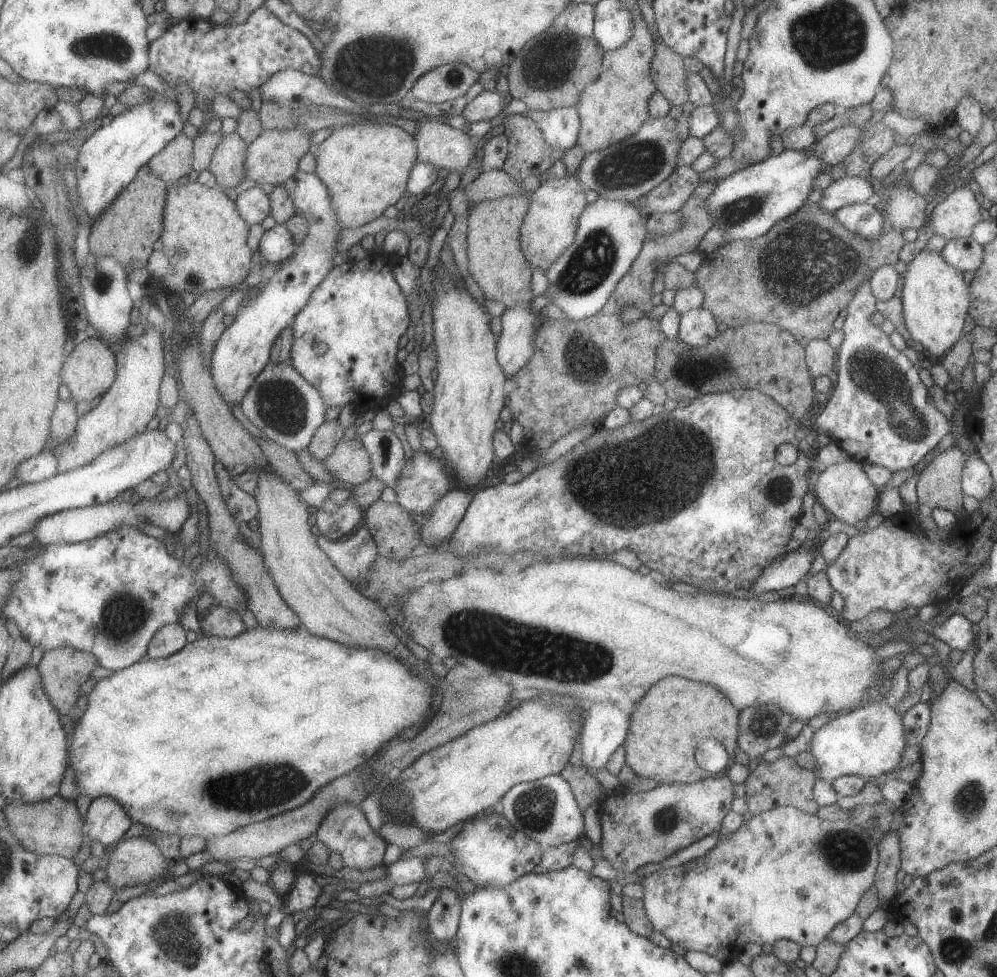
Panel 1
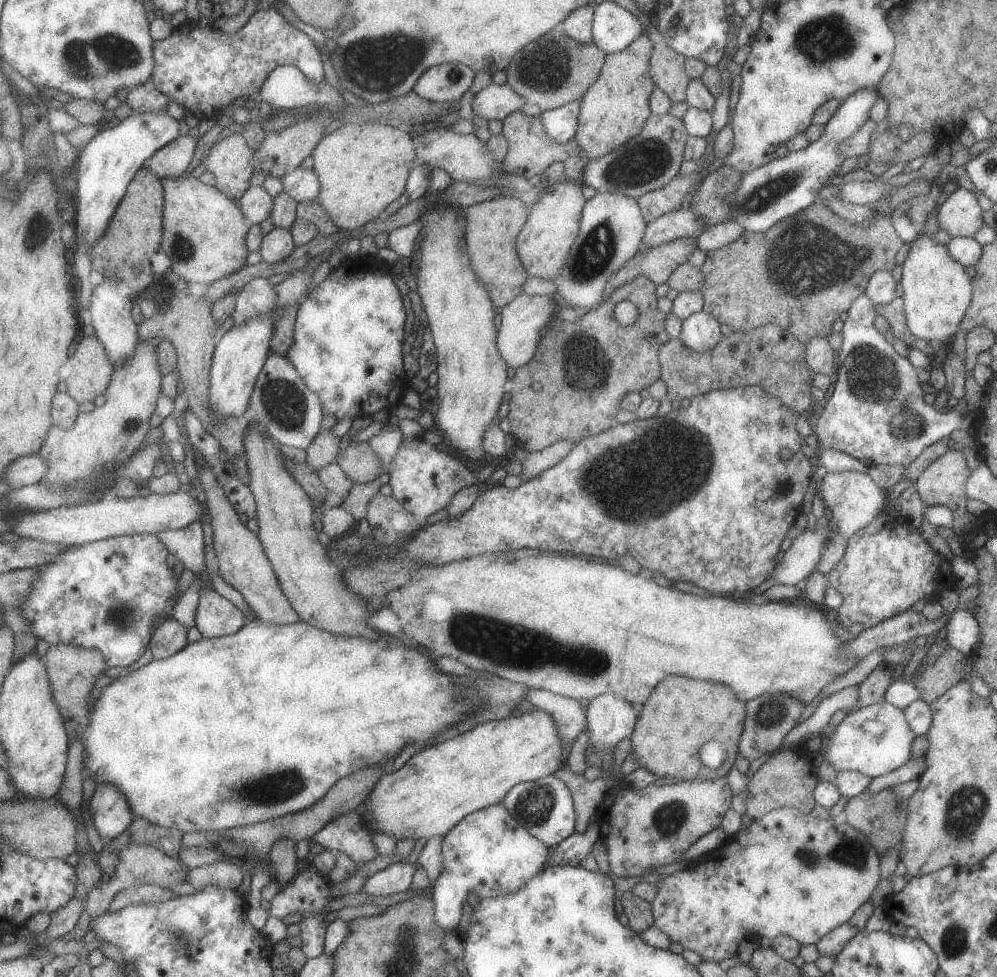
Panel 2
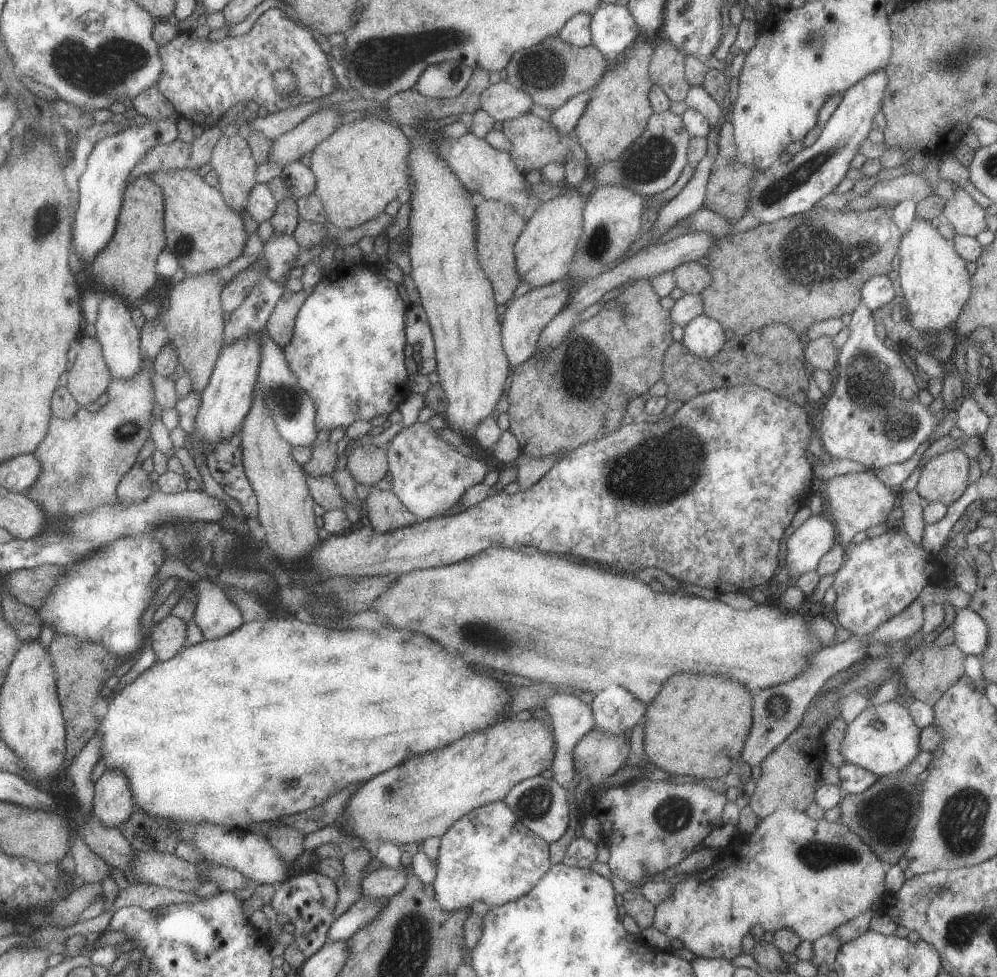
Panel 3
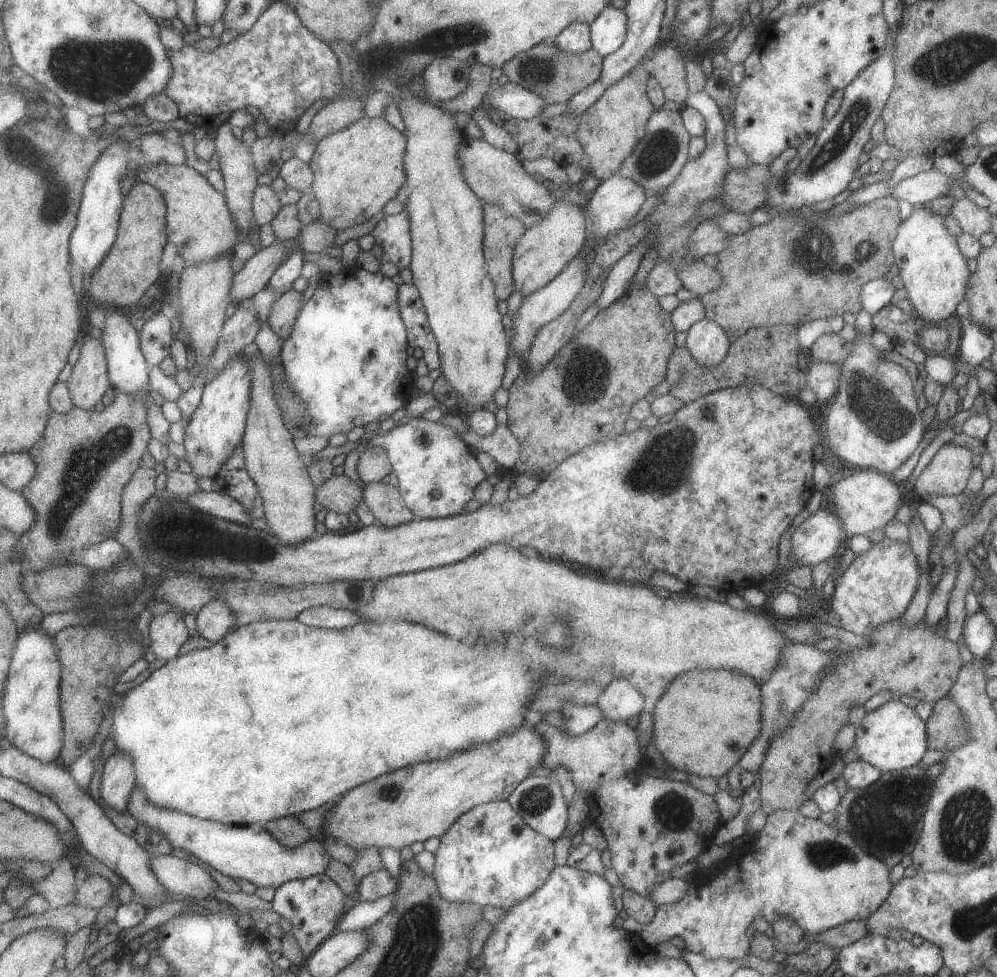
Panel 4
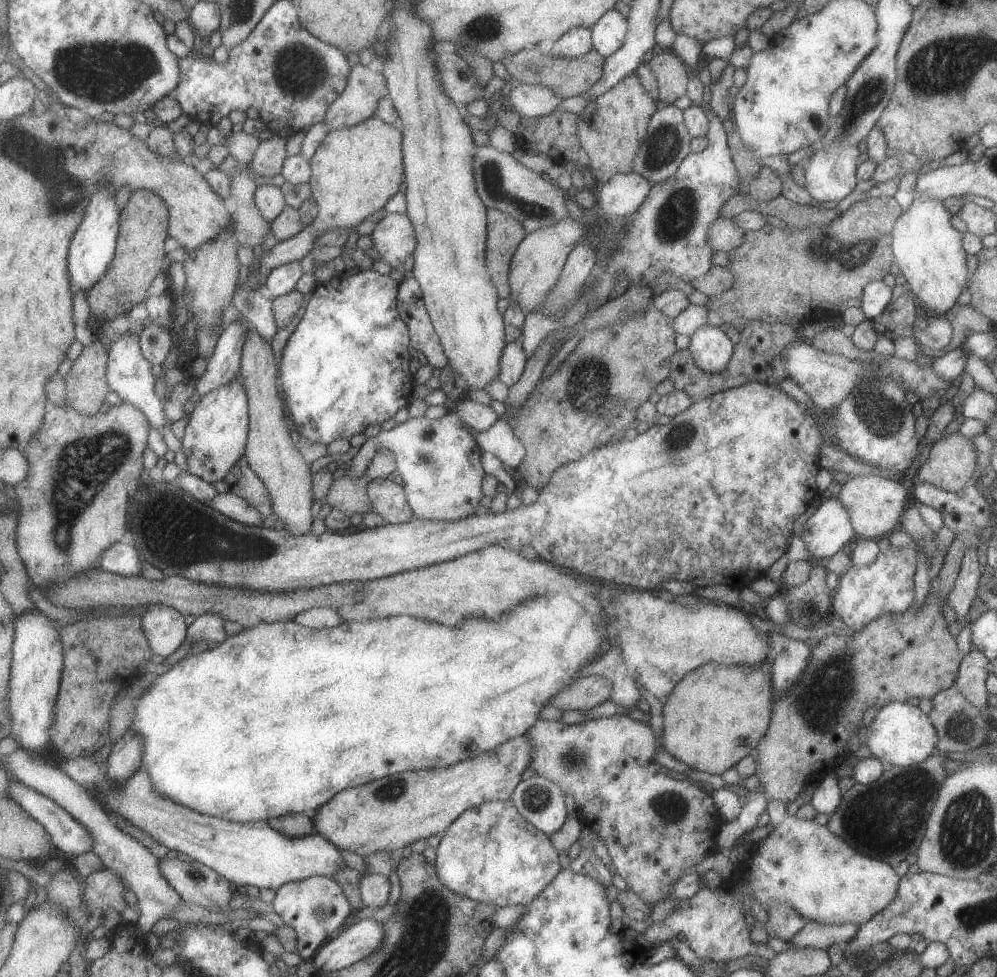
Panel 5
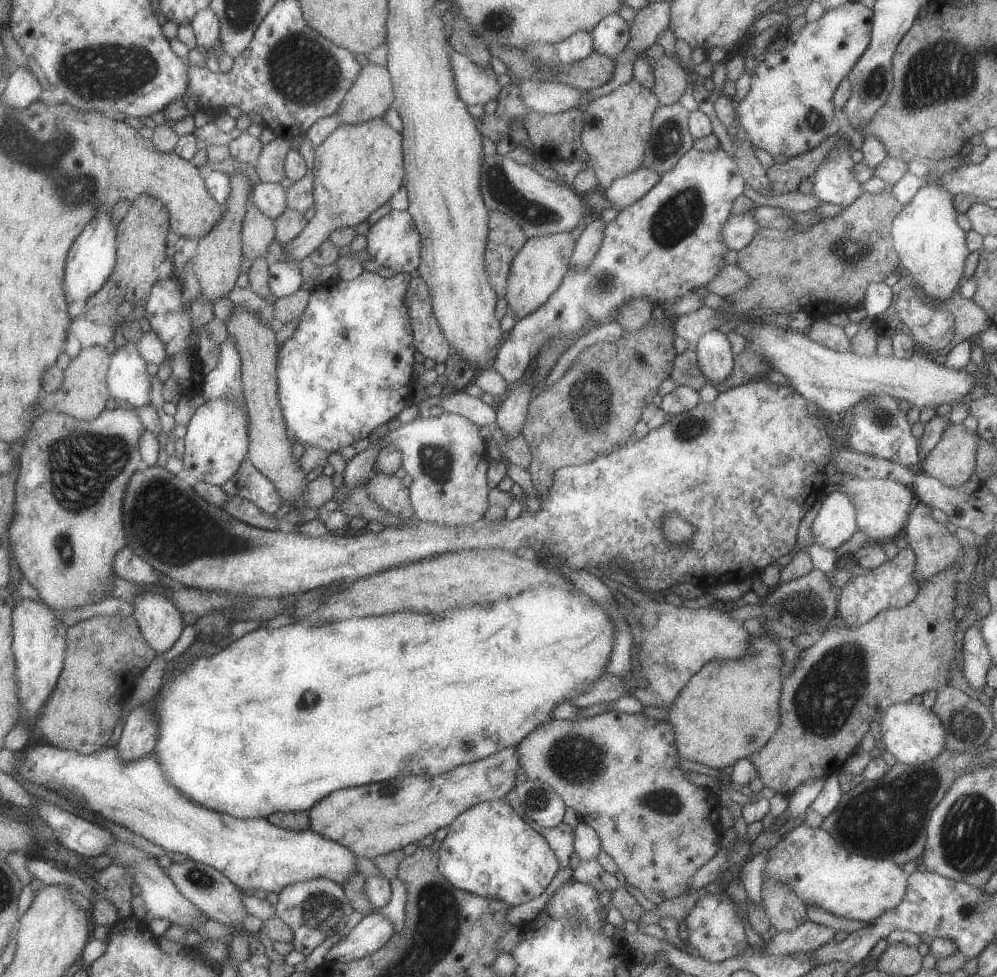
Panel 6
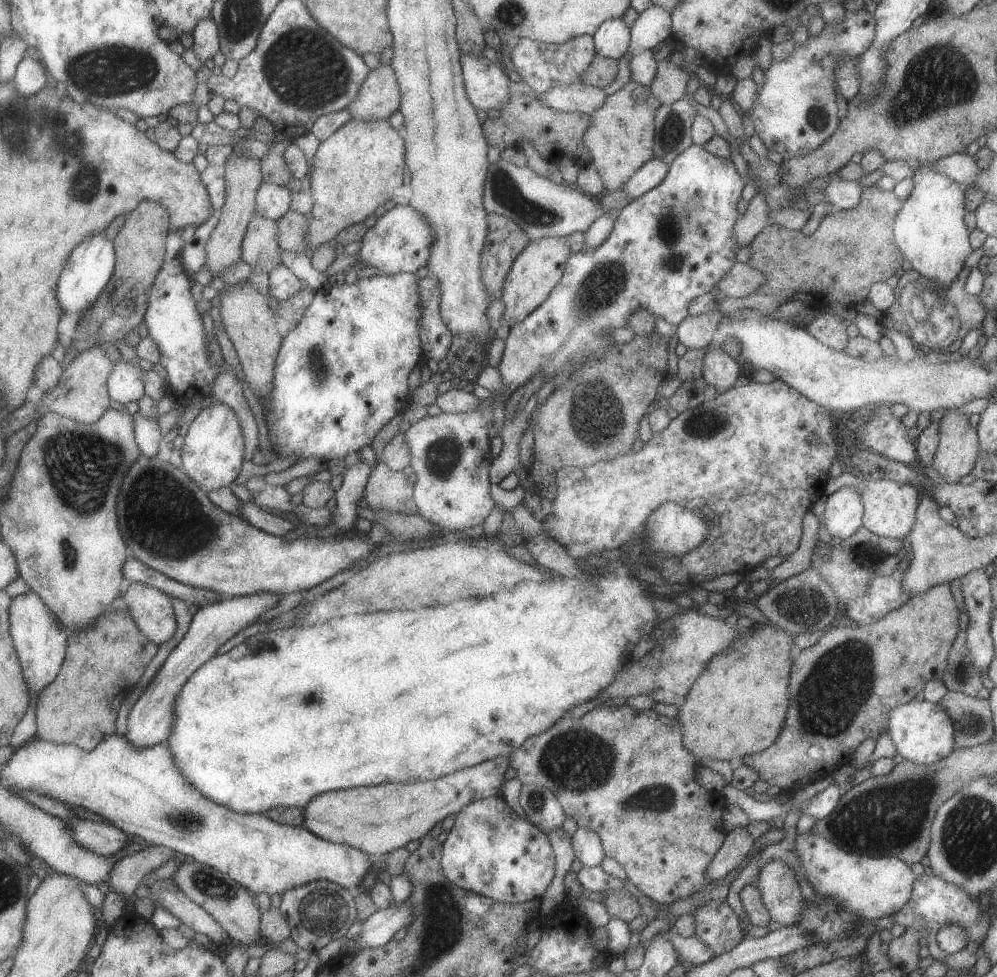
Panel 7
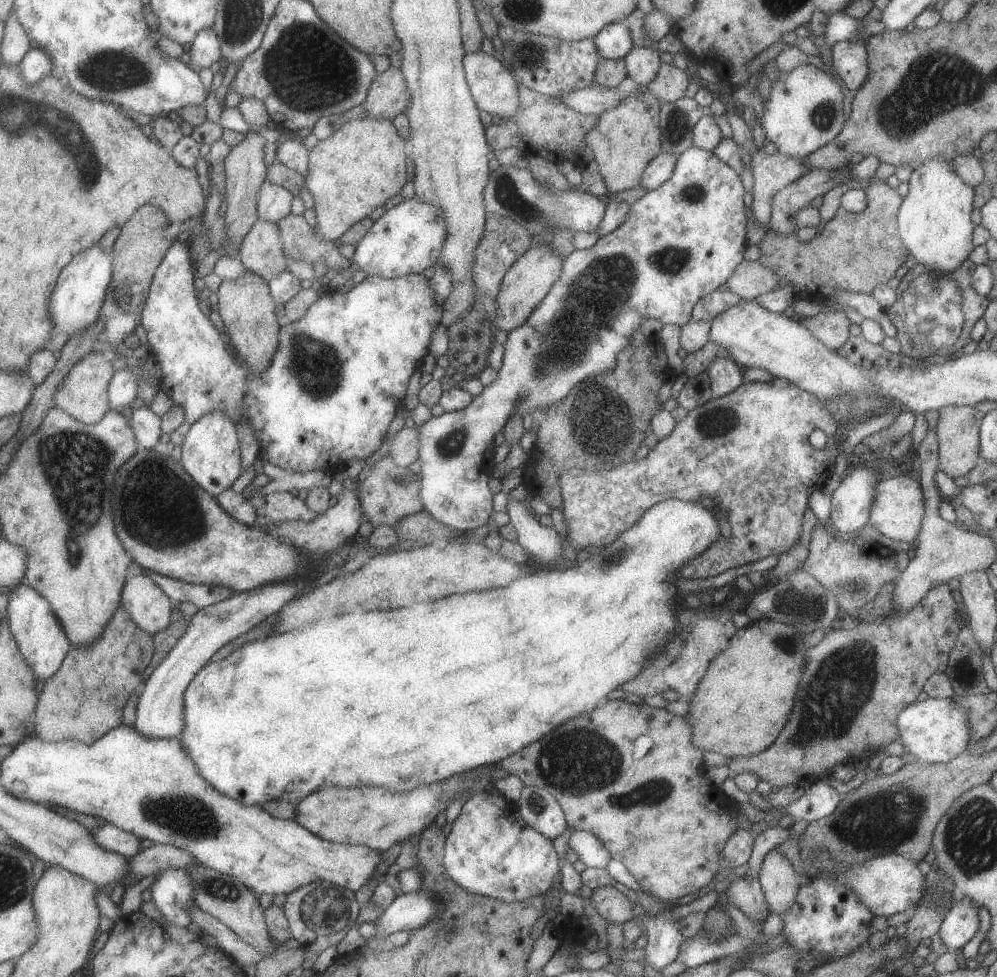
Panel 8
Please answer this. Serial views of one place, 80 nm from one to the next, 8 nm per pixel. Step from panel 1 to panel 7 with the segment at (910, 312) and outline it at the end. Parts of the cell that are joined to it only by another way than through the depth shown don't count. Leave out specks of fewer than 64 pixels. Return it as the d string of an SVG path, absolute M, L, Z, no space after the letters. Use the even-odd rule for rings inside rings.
M931 169L915 170L911 178L911 192L894 218L894 241L922 280L927 278L941 290L946 290L965 266L964 258L972 251L968 241L970 232L963 221L967 212L964 207L965 188L945 174Z

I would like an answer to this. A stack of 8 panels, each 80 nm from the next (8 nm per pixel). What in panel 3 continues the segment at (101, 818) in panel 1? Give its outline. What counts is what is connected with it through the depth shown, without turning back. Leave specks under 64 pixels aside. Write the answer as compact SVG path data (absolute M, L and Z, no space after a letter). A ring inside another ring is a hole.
M106 769L96 782L93 812L110 827L130 820L135 809L131 781L121 769Z

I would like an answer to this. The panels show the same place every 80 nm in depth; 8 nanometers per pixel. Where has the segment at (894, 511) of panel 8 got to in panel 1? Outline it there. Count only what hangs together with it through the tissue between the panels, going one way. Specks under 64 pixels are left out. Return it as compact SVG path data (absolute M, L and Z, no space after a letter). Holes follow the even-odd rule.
M849 458L845 463L821 466L817 469L817 475L813 495L824 506L824 509L831 512L839 522L855 526L857 522L865 521L868 516L877 510L880 490L876 489L867 475L863 473L861 462Z

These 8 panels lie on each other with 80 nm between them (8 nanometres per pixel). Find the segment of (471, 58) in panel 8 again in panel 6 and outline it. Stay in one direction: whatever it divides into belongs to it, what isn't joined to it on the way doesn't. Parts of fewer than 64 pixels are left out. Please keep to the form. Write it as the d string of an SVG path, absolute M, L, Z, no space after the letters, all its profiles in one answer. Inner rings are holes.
M454 50L449 58L457 94L467 106L483 106L487 100L492 98L497 100L501 86L491 67L478 65L469 57L456 53Z

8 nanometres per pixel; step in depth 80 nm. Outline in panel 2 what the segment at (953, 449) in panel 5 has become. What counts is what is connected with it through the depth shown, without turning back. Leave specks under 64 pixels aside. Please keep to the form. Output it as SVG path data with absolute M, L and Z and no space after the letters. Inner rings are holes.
M947 450L937 459L931 461L928 466L914 480L920 499L927 505L948 506L953 513L952 530L957 535L964 536L964 533L971 531L975 523L975 516L967 511L965 507L966 496L964 493L964 484L970 475L965 465L965 457L959 450Z

